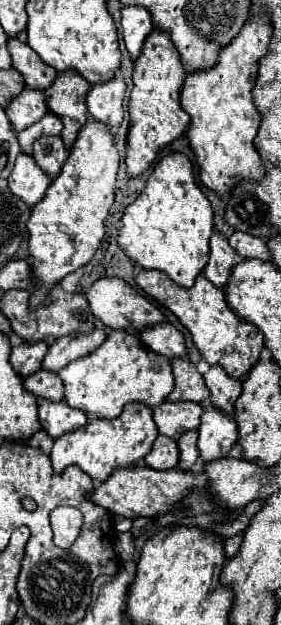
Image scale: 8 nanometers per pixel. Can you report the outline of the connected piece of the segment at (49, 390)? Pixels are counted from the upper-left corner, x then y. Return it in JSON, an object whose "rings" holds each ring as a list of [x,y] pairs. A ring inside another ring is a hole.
{"rings":[[[37,370],[37,374],[31,374],[29,378],[23,380],[25,388],[39,398],[49,398],[49,400],[61,400],[63,396],[63,382],[57,372],[49,370]]]}

